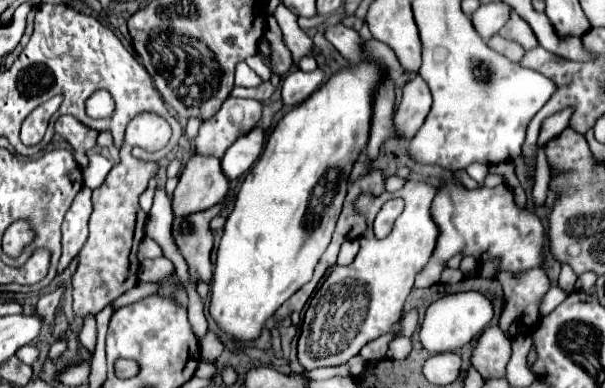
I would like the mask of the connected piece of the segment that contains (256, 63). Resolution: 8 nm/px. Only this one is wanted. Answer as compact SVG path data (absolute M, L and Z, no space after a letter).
M259 55L249 57L245 63L247 63L247 65L249 65L249 67L251 67L251 69L253 69L253 71L255 71L255 73L257 73L257 75L263 79L263 81L267 81L267 79L269 79L269 69L267 69L267 67L261 63Z

